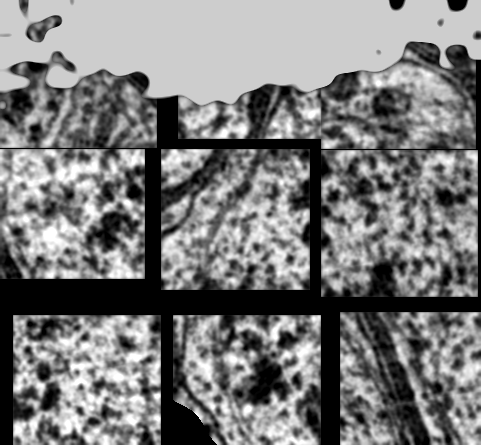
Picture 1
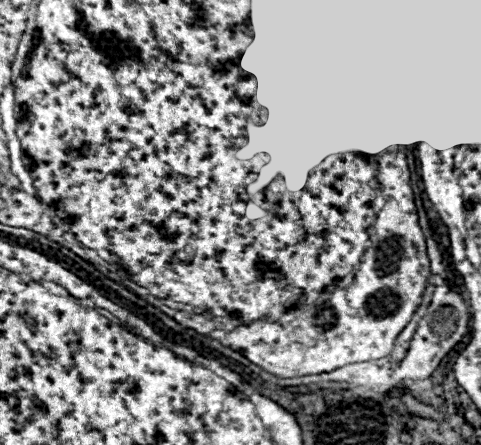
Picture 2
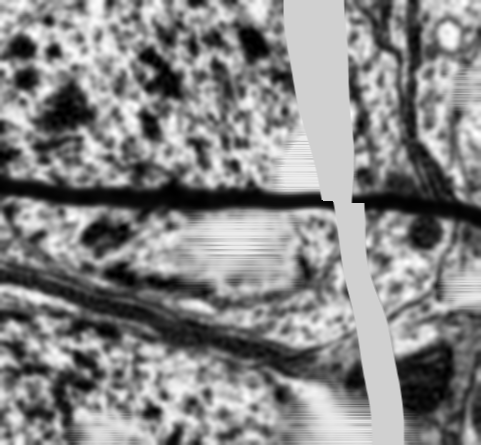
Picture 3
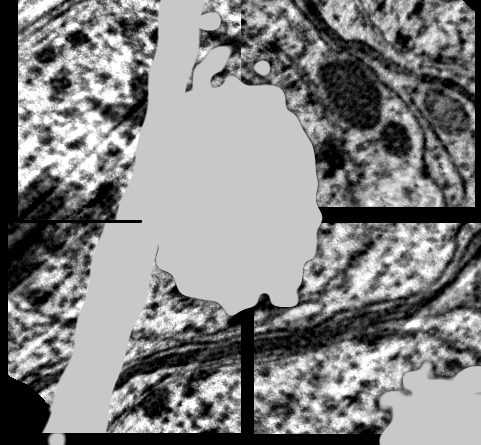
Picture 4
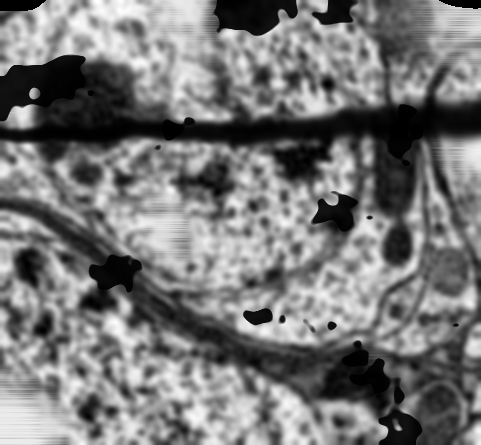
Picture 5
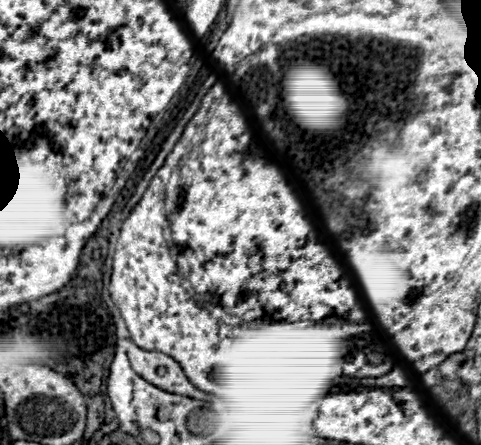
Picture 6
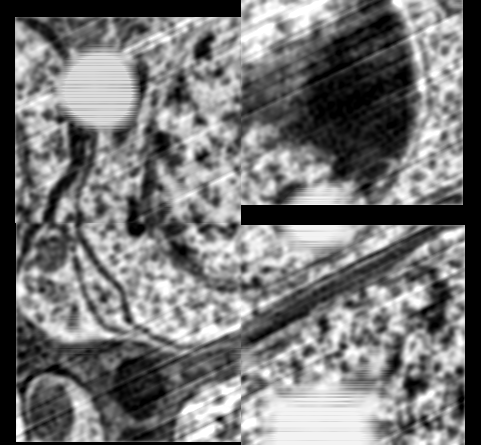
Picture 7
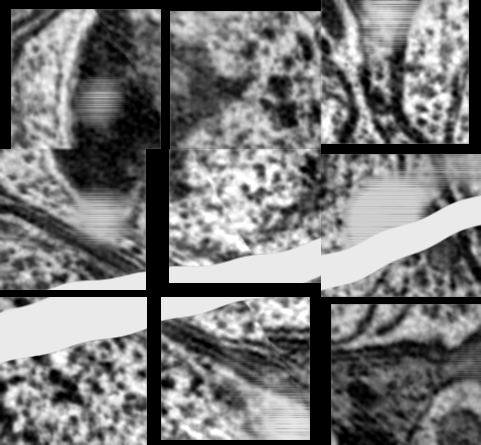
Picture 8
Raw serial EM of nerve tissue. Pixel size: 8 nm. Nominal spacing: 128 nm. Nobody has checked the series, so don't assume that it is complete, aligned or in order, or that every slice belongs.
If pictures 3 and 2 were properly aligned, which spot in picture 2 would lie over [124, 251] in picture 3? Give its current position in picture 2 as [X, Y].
[138, 250]

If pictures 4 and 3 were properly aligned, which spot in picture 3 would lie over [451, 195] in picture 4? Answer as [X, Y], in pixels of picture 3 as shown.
[437, 285]

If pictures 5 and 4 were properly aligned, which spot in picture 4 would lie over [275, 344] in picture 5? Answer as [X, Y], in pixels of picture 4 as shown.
[408, 289]

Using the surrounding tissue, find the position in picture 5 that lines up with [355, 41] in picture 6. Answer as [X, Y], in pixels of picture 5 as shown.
[49, 114]

